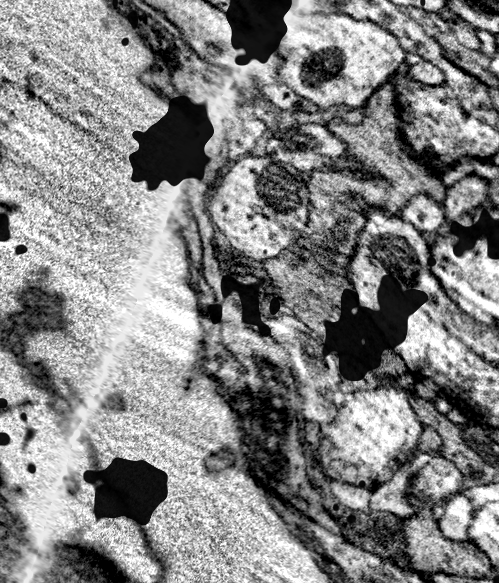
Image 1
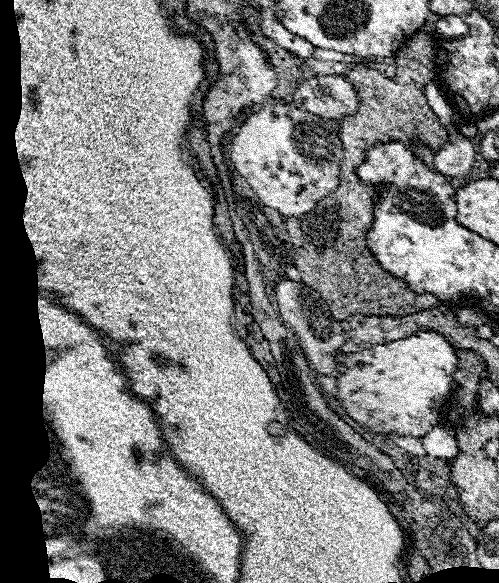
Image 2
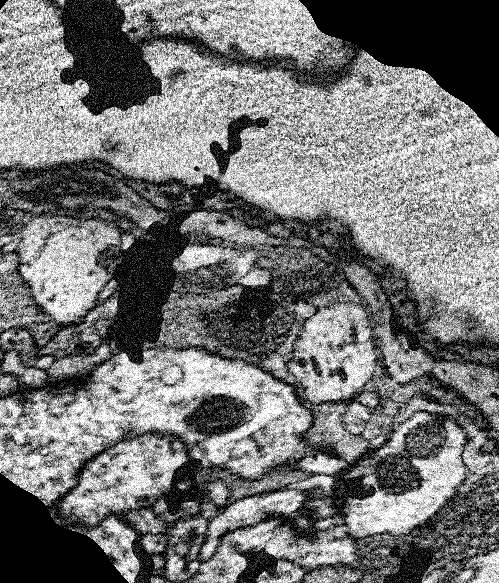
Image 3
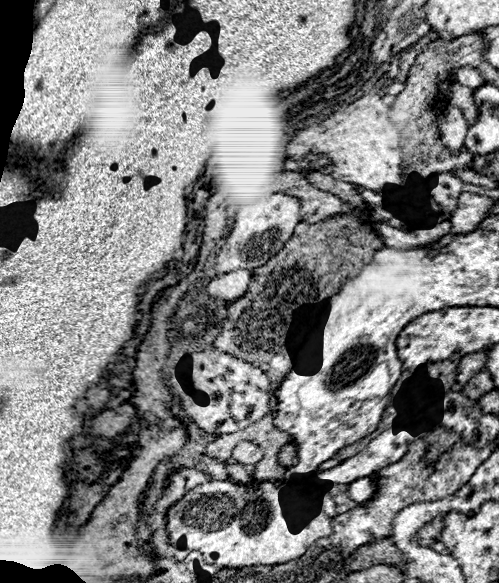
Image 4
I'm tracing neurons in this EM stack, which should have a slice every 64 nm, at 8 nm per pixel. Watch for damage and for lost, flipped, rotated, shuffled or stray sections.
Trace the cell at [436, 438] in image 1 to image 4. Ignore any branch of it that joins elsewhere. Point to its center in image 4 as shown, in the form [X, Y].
[416, 111]

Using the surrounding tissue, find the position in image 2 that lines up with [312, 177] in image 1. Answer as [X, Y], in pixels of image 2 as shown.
[350, 135]

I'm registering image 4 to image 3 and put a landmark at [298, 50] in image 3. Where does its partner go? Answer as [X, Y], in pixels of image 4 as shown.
[57, 146]

